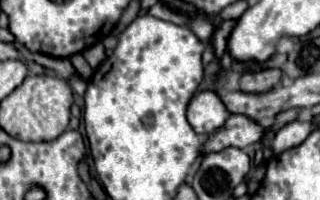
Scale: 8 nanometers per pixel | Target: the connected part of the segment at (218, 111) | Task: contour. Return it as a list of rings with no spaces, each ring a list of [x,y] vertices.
[[[214,91],[196,93],[188,105],[188,123],[198,135],[210,135],[220,129],[228,117],[224,103]]]

